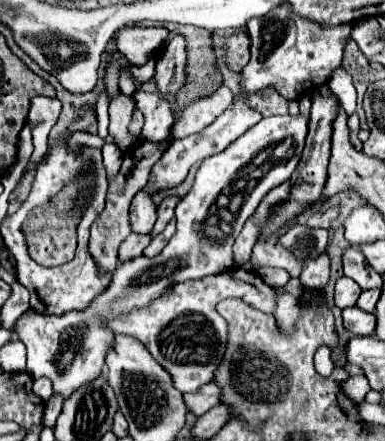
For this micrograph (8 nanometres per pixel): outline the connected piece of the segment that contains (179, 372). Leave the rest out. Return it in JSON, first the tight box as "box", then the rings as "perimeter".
{"box":[110,269,304,393],"perimeter":[[[228,269],[218,275],[176,283],[172,291],[164,293],[156,303],[136,309],[130,315],[110,323],[114,333],[136,337],[146,345],[152,357],[172,375],[174,387],[182,393],[196,393],[202,385],[214,379],[214,371],[220,367],[228,349],[228,323],[216,311],[216,305],[226,297],[238,297],[248,301],[254,309],[274,313],[276,301],[282,293],[300,297],[304,291],[300,279],[290,279],[284,287],[270,287],[254,271]]]}

